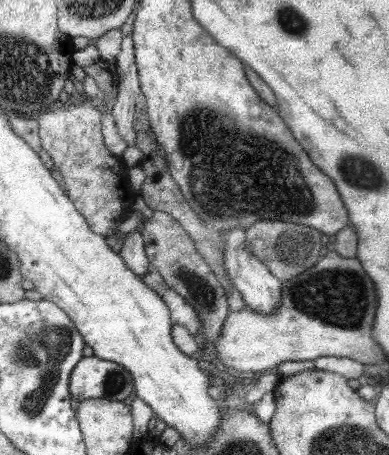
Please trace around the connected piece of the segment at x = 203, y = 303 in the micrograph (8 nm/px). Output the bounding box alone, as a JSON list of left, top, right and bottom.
[141,210,230,343]

